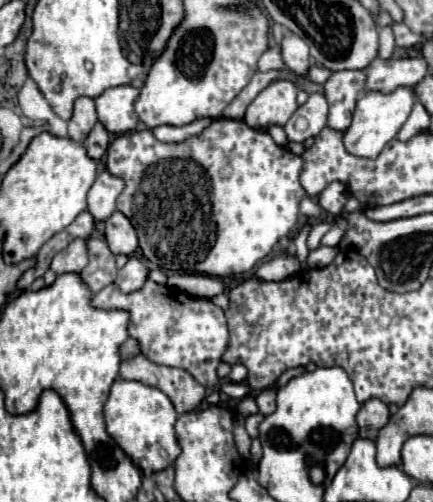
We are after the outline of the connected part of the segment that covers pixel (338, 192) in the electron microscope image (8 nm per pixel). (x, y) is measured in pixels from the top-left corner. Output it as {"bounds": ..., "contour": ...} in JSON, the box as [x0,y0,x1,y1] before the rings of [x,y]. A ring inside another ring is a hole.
{"bounds":[318,181,348,217],"contour":[[[334,181],[334,183],[326,185],[326,189],[320,193],[318,203],[320,203],[320,207],[322,207],[324,211],[328,211],[330,215],[338,217],[338,215],[344,213],[346,199],[348,199],[348,195],[346,195],[344,185],[338,183],[338,181]]]}

